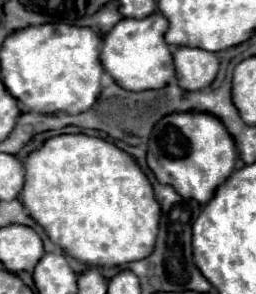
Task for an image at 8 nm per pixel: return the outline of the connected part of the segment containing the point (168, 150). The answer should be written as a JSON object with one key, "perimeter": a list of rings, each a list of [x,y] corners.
{"perimeter":[[[195,111],[171,113],[161,117],[153,127],[147,149],[147,165],[155,173],[157,181],[163,185],[171,185],[181,197],[195,199],[199,203],[207,203],[211,199],[211,193],[215,193],[215,185],[219,185],[219,181],[225,181],[233,171],[235,159],[235,143],[225,125],[211,113]]]}

